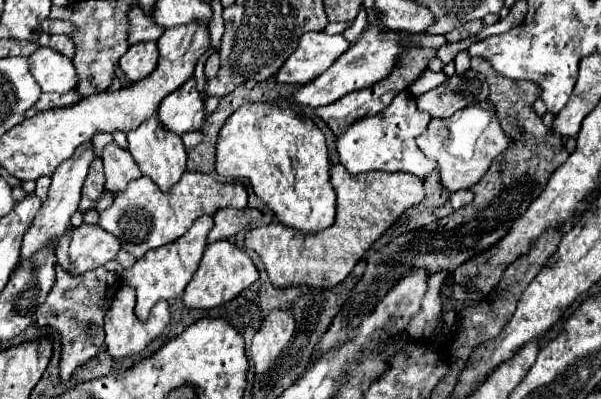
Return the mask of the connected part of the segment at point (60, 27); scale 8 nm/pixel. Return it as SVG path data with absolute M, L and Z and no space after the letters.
M51 18L45 19L44 23L42 23L42 29L46 31L46 33L53 34L64 34L72 38L74 34L75 27L69 21L62 20L54 20Z

